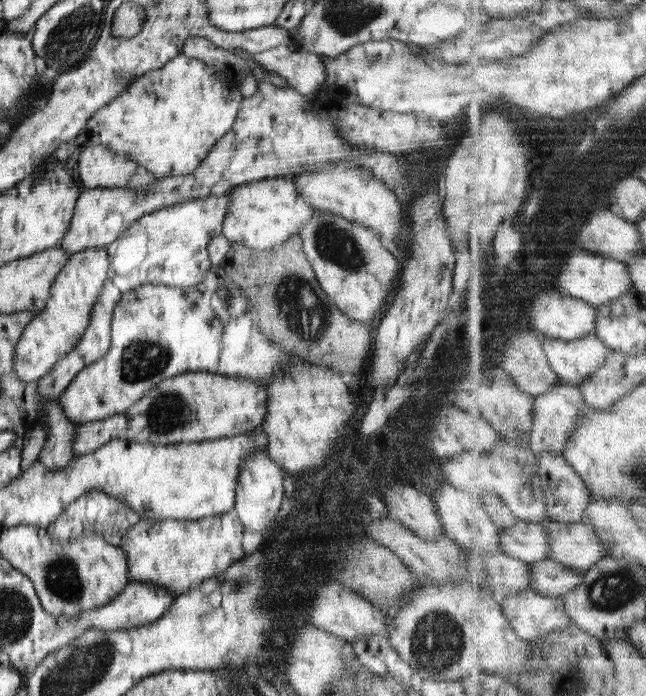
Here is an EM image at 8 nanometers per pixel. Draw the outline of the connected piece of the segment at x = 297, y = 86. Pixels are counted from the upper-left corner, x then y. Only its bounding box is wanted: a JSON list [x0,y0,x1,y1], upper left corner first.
[250,44,326,95]

